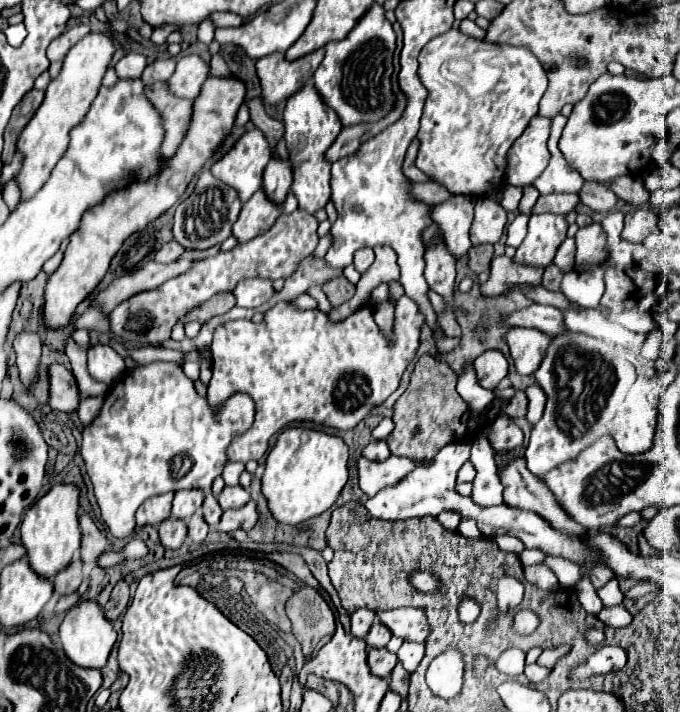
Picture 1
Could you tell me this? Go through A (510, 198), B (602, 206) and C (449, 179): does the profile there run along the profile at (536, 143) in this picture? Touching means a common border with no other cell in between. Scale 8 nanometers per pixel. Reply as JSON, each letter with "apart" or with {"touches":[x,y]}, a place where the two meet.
{"A":{"touches":[515,185]},"B":"apart","C":{"touches":[513,143]}}

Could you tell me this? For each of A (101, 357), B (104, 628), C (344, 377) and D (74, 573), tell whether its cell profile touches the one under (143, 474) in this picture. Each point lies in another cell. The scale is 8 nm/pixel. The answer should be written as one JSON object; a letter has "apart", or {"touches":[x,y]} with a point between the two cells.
{"A":{"touches":[119,379]},"B":"apart","C":{"touches":[226,399]},"D":"apart"}

